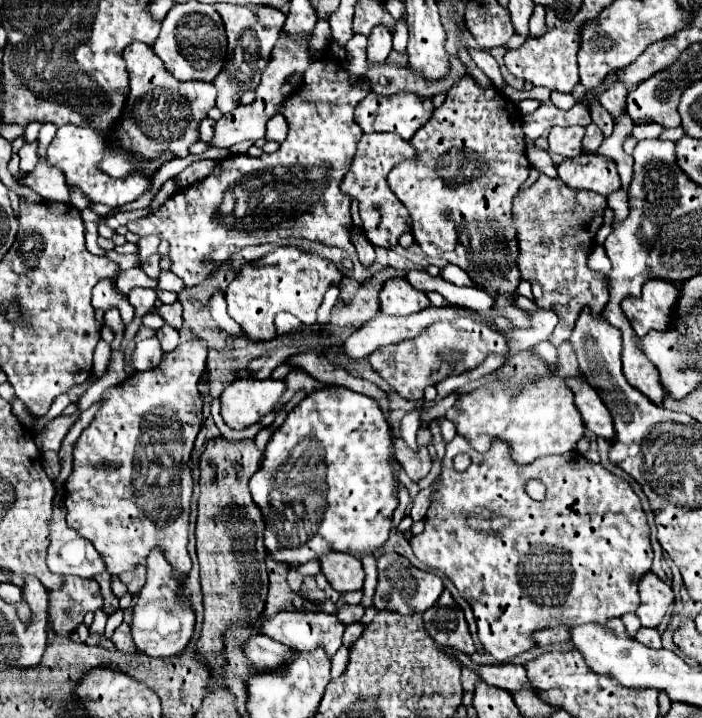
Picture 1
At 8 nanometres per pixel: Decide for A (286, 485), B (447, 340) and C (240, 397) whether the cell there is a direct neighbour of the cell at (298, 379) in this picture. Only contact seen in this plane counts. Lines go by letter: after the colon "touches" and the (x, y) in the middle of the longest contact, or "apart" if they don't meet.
A: touches (316, 389)
B: apart
C: touches (282, 395)

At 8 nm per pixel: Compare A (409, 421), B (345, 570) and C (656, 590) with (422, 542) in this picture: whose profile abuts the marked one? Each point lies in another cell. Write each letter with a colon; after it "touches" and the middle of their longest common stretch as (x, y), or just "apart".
A: apart
B: apart
C: touches (638, 591)

